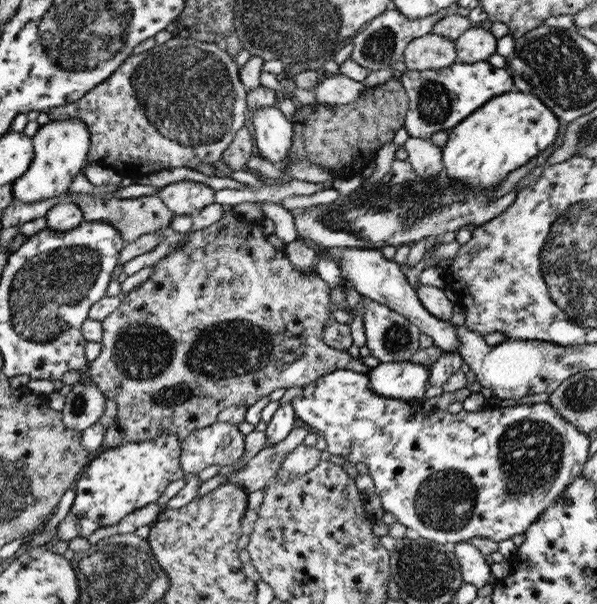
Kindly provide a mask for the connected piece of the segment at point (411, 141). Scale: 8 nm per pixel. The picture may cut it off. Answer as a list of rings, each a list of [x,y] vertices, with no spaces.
[[[409,137],[403,147],[408,152],[407,161],[420,178],[432,179],[444,171],[442,150],[430,138]]]

